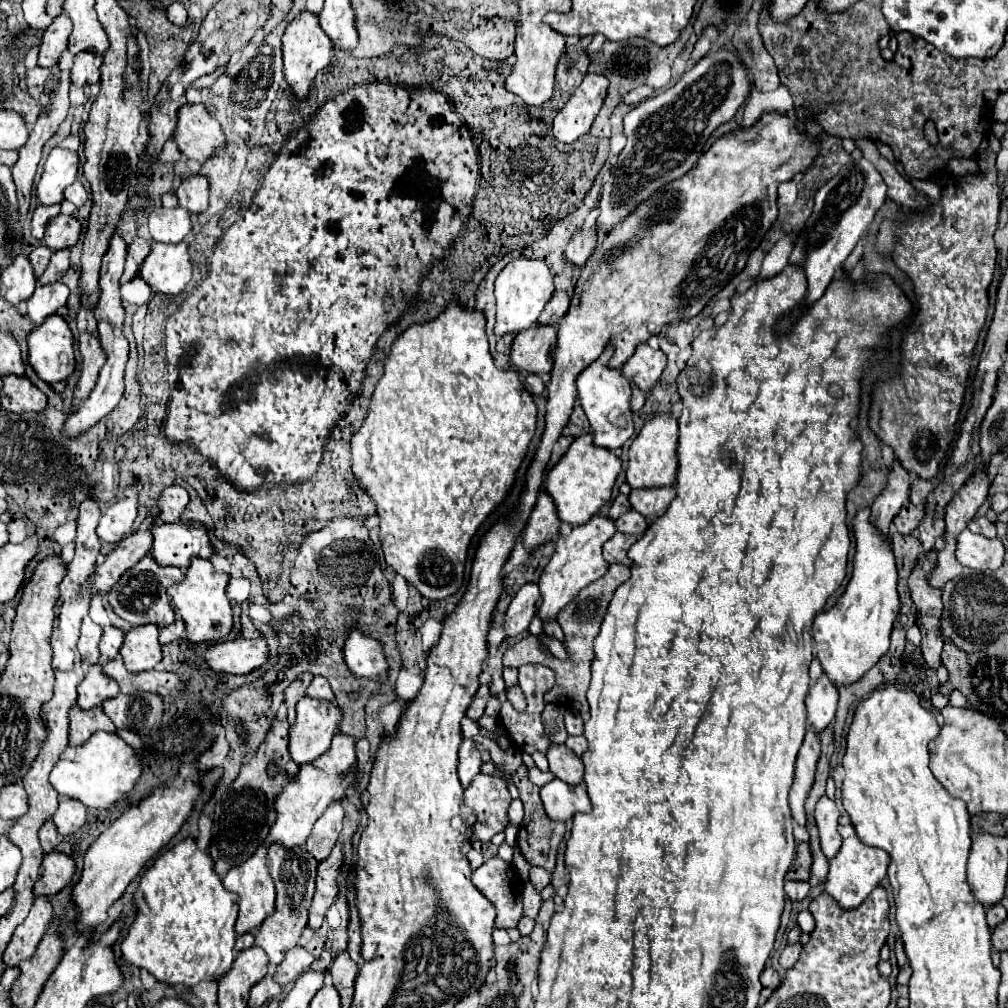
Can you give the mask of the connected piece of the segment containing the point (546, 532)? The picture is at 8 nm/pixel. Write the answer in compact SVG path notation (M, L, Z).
M540 491L536 507L526 523L522 545L526 549L536 549L544 543L548 543L552 537L558 535L562 521L558 519L558 511L554 507L554 499L548 497L548 493Z

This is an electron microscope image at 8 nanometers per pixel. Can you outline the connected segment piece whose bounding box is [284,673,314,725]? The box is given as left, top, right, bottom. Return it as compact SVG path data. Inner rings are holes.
M302 673L286 691L284 691L284 705L288 709L288 723L294 725L296 723L296 703L306 695L306 689L310 685L314 675L310 673Z

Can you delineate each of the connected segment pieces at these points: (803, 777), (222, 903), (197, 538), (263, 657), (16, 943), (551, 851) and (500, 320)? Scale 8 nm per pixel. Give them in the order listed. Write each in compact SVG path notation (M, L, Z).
M806 731L804 743L798 753L796 761L796 773L794 773L794 783L790 789L790 809L794 823L800 827L806 827L806 813L804 813L804 801L812 789L814 783L814 773L816 773L816 763L820 755L820 739L816 737L814 731Z
M186 839L164 851L154 865L144 873L140 887L134 893L138 915L122 941L120 949L132 965L146 969L158 981L168 985L194 987L200 981L222 979L234 963L234 923L238 917L238 895L224 891L220 877L214 873L212 857L196 847L194 839Z
M178 519L176 523L156 523L152 527L152 535L152 551L156 561L162 565L188 569L192 557L210 559L216 555L216 549L208 537L208 529L198 521Z
M234 639L214 643L204 653L208 665L218 673L246 675L268 663L270 651L266 639Z
M36 897L30 915L20 923L4 951L4 963L8 967L18 965L20 961L26 961L34 955L40 939L44 937L48 923L52 919L52 905L48 897Z
M522 765L522 767L518 769L518 773L514 775L514 783L516 783L516 787L518 787L518 791L520 791L520 799L522 799L522 803L524 803L524 823L520 825L520 833L518 833L518 841L516 841L516 843L518 843L518 849L520 849L520 853L526 857L526 861L528 861L530 865L536 865L536 867L544 867L544 869L548 869L548 871L554 871L558 845L560 845L560 841L564 839L566 827L564 827L564 823L552 823L552 821L544 815L544 807L542 807L540 795L538 795L540 789L528 781L526 767L524 767L524 765Z
M514 259L510 261L496 279L496 325L494 333L498 337L504 337L506 333L518 333L536 323L540 313L544 311L546 303L552 299L556 291L554 285L554 273L544 261L536 259Z

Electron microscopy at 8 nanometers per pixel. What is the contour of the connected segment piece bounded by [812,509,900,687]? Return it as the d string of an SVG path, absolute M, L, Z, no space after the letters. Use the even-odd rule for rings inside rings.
M864 509L854 519L856 557L852 579L838 603L814 619L812 637L816 643L816 657L824 675L834 685L852 685L866 671L870 671L890 647L890 631L900 609L896 591L896 561L890 551L890 541L880 535L868 521L870 509Z

